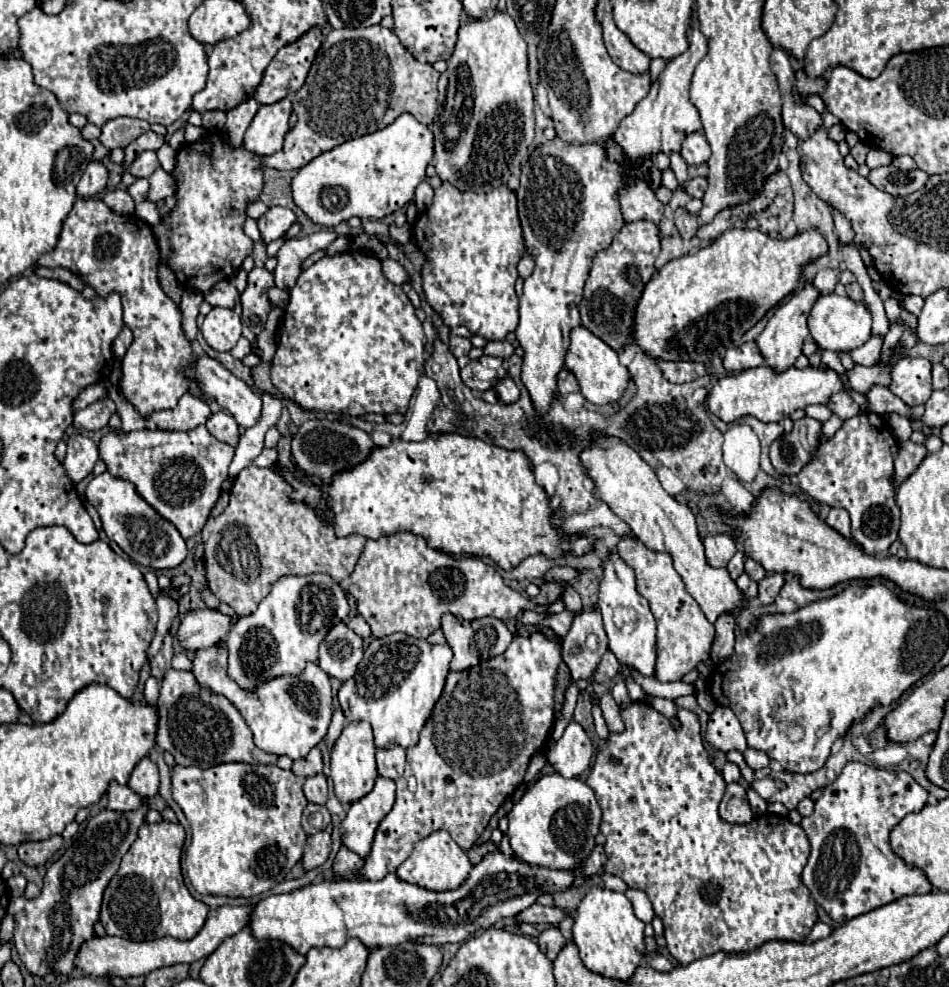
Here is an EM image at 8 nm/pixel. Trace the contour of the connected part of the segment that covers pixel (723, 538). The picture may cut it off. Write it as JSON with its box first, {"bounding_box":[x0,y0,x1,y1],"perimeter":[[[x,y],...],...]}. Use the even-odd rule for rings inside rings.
{"bounding_box":[703,534,737,568],"perimeter":[[[717,534],[717,536],[707,536],[703,540],[705,546],[705,558],[707,564],[713,568],[725,568],[727,562],[733,558],[733,554],[737,552],[735,540],[733,536],[727,534]]]}

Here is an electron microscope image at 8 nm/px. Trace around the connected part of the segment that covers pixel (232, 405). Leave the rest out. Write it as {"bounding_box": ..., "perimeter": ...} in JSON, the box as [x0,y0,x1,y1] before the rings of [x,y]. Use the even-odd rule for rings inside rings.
{"bounding_box":[187,356,261,428],"perimeter":[[[207,356],[199,358],[187,370],[187,376],[199,380],[203,392],[227,408],[241,428],[251,428],[257,424],[261,416],[261,396],[217,360]]]}

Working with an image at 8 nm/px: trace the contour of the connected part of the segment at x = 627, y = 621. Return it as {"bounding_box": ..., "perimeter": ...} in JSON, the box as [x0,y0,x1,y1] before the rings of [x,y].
{"bounding_box":[599,554,655,674],"perimeter":[[[611,554],[605,562],[605,576],[599,588],[599,612],[603,616],[605,632],[609,636],[609,650],[623,664],[635,666],[641,674],[655,674],[655,618],[649,610],[649,602],[635,590],[633,570],[617,556]]]}

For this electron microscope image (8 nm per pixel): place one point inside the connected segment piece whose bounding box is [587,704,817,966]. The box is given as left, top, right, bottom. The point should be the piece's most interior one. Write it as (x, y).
(718, 887)

